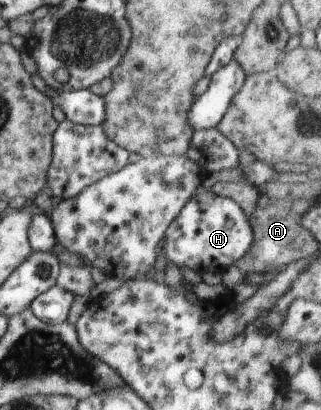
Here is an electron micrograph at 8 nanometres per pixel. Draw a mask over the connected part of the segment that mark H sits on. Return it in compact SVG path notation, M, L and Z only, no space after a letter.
M205 188L188 199L181 213L166 229L165 235L167 261L172 261L179 268L192 268L200 274L206 271L222 273L231 264L239 264L251 249L253 241L251 224L241 206L231 198L214 194Z

